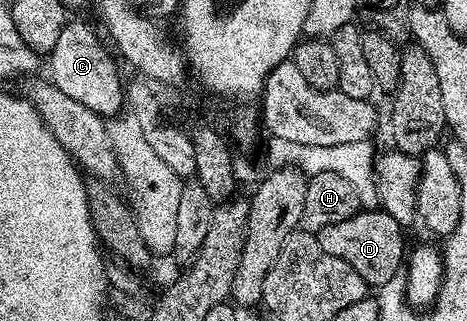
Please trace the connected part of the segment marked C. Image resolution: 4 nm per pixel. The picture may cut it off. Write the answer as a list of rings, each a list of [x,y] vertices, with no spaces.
[[[66,22],[63,33],[59,33],[59,41],[55,41],[55,49],[47,56],[49,62],[47,75],[55,86],[63,93],[67,93],[68,97],[87,105],[87,109],[91,109],[99,116],[110,117],[109,115],[115,114],[120,107],[123,107],[126,102],[126,92],[123,90],[121,75],[117,72],[118,60],[111,54],[102,36],[98,35],[85,23]]]

